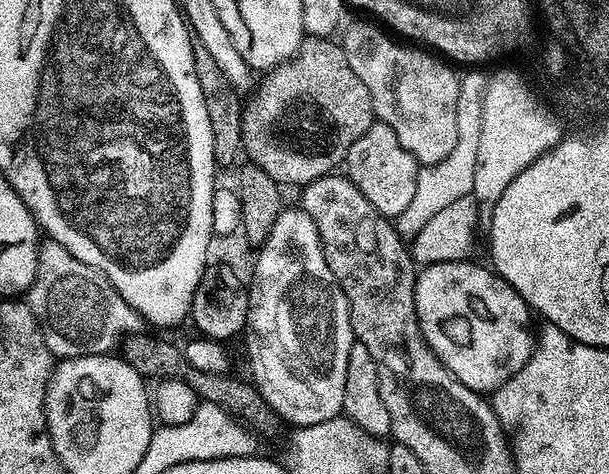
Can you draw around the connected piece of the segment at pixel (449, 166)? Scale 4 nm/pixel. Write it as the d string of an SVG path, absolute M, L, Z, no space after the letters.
M469 70L460 77L456 103L457 144L437 163L424 165L418 174L417 191L413 194L409 206L401 210L399 216L394 217L395 229L410 242L421 229L437 214L442 207L449 206L461 197L472 193L473 179L476 174L478 139L481 138L481 102L486 84L486 75L479 70Z

